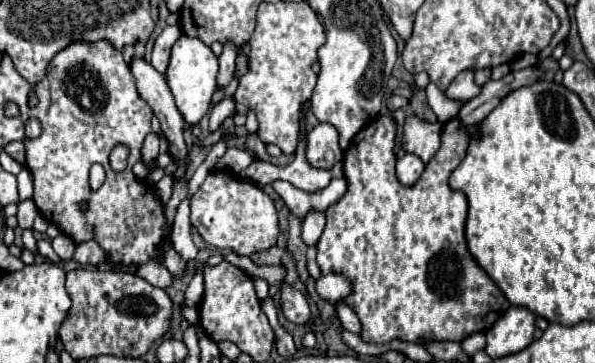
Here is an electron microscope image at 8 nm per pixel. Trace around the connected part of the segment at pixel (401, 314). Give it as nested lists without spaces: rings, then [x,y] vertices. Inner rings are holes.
[[[381,114],[375,120],[371,120],[367,126],[363,126],[355,138],[351,140],[349,148],[343,152],[343,176],[347,180],[347,190],[343,194],[343,198],[335,204],[331,204],[325,212],[327,216],[327,224],[325,230],[317,242],[317,264],[321,268],[321,274],[341,274],[351,282],[351,294],[343,298],[343,304],[347,304],[359,318],[361,322],[361,338],[369,344],[387,344],[391,340],[403,340],[403,342],[413,342],[413,344],[421,344],[421,342],[443,342],[443,340],[451,340],[451,342],[463,342],[467,336],[475,334],[475,332],[487,332],[495,320],[499,320],[499,316],[503,316],[503,312],[511,306],[509,300],[505,298],[505,294],[497,288],[497,284],[487,276],[487,272],[475,262],[475,258],[471,256],[469,248],[467,248],[467,240],[465,240],[465,220],[467,220],[467,196],[463,192],[451,190],[447,180],[451,176],[451,172],[459,166],[459,162],[463,160],[463,156],[467,154],[469,148],[469,140],[473,140],[475,136],[479,136],[479,124],[473,124],[471,128],[459,128],[459,120],[451,118],[449,122],[443,124],[443,132],[441,132],[441,146],[439,152],[429,160],[429,164],[425,166],[425,172],[421,174],[421,178],[413,184],[413,186],[403,186],[397,176],[395,176],[395,134],[397,134],[397,122],[391,114]]]

